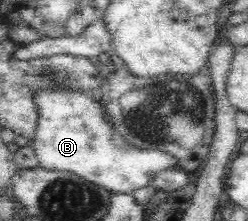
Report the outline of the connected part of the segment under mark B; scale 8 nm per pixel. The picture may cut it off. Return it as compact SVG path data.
M45 91L37 93L40 123L33 139L38 165L49 171L69 171L112 193L133 193L149 186L151 177L163 169L175 169L174 159L150 149L135 149L114 131L103 105L80 92Z

